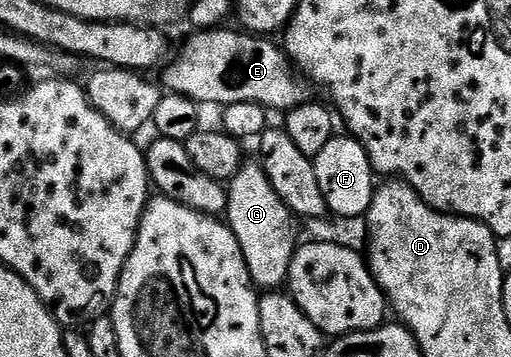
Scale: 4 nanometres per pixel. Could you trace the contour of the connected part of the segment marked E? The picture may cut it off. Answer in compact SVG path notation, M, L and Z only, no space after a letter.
M213 29L192 33L181 45L180 52L177 55L175 52L163 68L163 90L193 99L197 105L217 103L217 108L220 109L235 103L256 103L273 112L287 113L292 108L309 102L310 84L288 62L283 46L276 44L275 47L271 43L273 40L268 37L245 33L240 29L228 30Z

